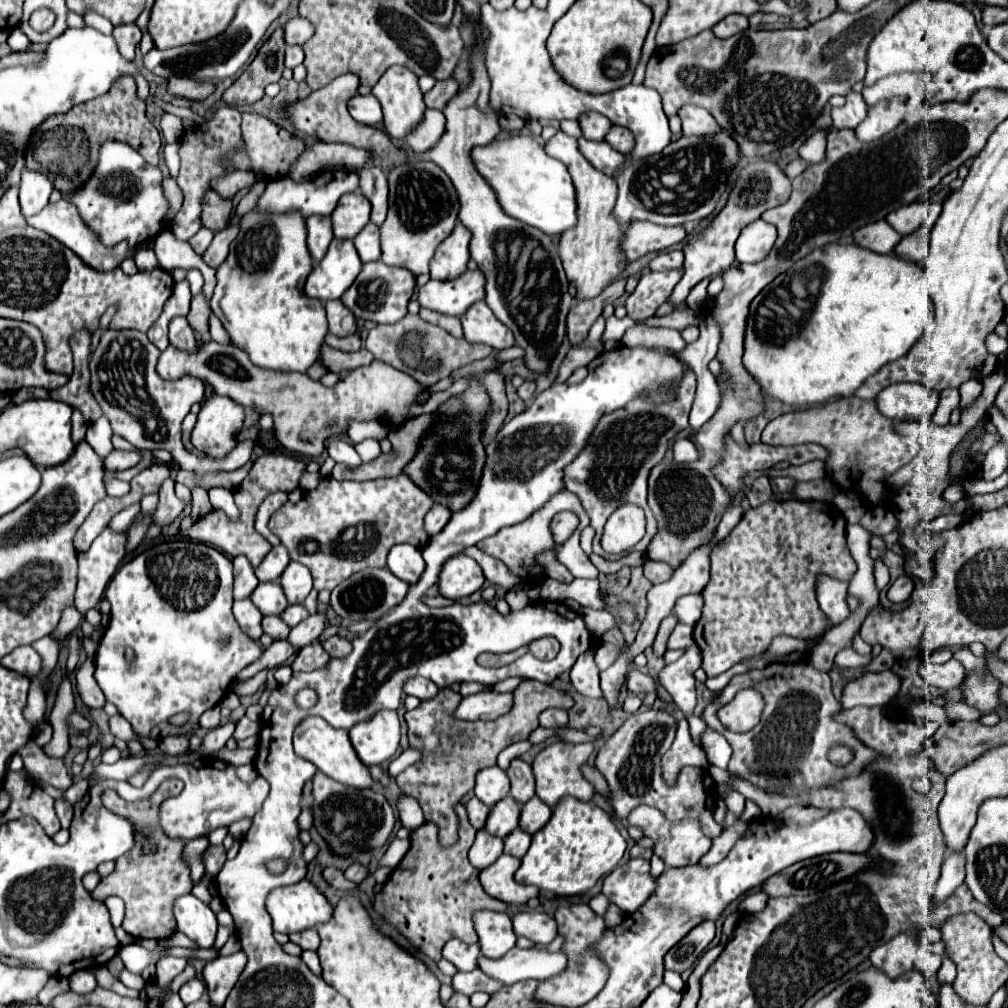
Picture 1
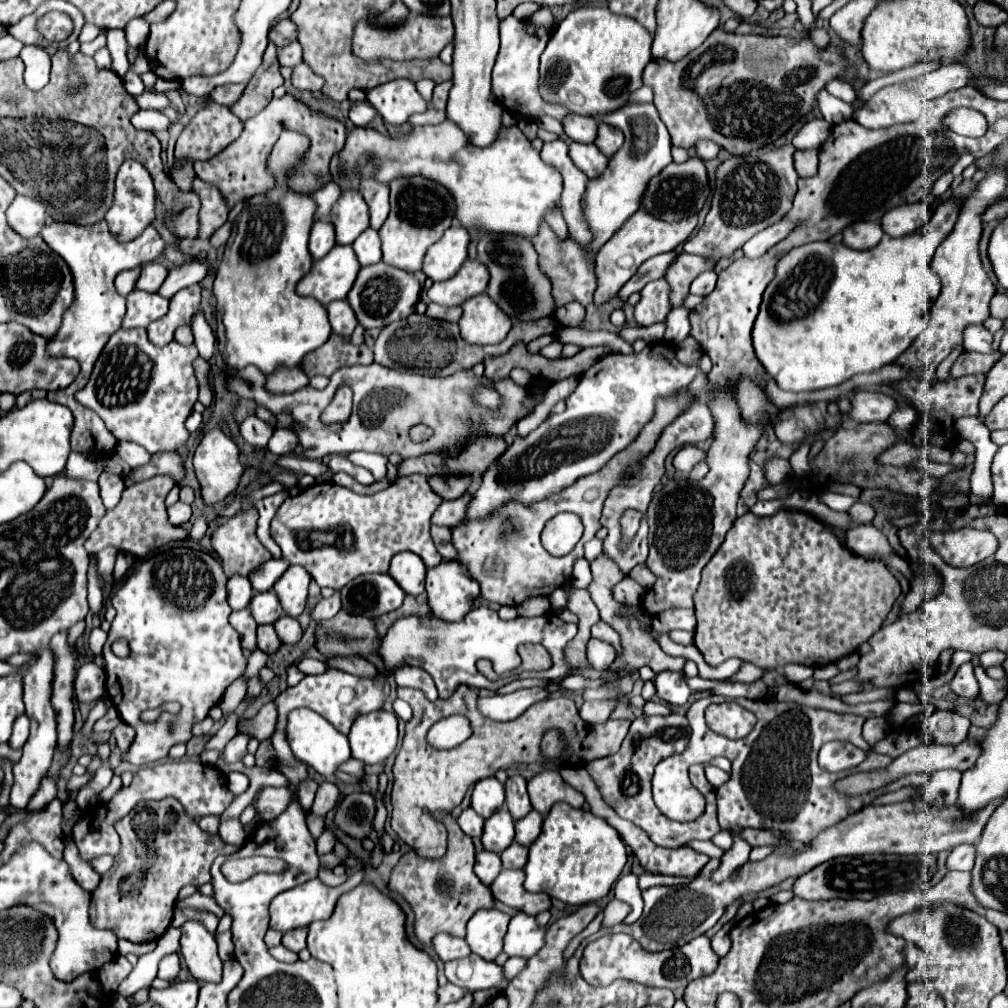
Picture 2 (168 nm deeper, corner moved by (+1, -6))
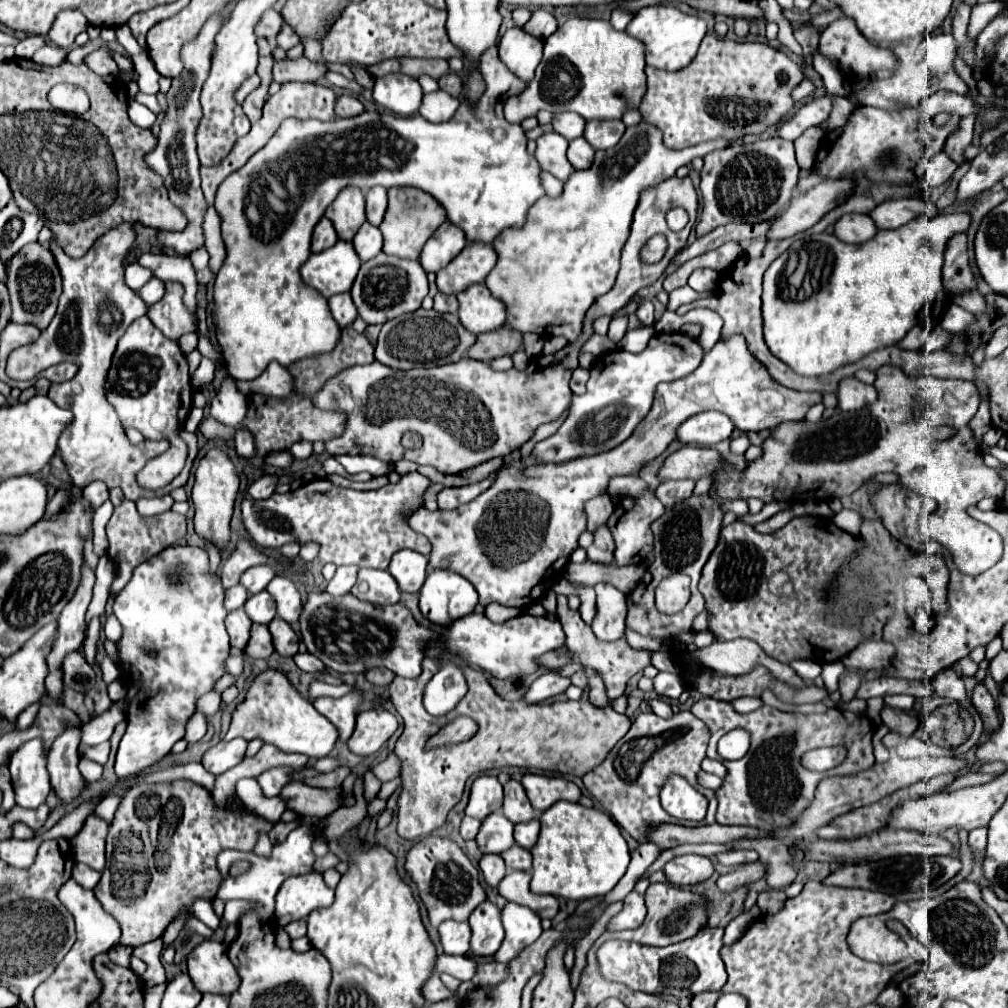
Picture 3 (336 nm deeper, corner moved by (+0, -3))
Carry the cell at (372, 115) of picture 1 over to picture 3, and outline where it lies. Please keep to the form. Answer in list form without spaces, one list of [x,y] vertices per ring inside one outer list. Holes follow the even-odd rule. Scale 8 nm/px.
[[[341,95],[341,97],[337,97],[335,111],[337,111],[339,117],[345,117],[347,119],[347,117],[361,115],[361,111],[365,111],[365,109],[363,109],[363,103],[359,99],[349,97],[349,95]]]

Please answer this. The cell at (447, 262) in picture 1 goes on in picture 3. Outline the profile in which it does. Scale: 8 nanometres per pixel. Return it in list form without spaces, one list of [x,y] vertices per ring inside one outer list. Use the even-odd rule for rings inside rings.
[[[445,221],[441,229],[437,229],[437,233],[433,233],[433,237],[427,241],[425,249],[421,251],[419,263],[427,273],[437,273],[445,269],[445,265],[449,265],[465,249],[465,245],[465,233],[453,223]]]

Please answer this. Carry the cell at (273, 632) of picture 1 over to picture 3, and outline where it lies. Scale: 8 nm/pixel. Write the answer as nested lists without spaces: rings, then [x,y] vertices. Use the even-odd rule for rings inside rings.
[[[253,625],[251,639],[249,639],[249,645],[245,647],[245,653],[251,659],[267,659],[273,651],[275,647],[273,647],[273,639],[267,625]]]

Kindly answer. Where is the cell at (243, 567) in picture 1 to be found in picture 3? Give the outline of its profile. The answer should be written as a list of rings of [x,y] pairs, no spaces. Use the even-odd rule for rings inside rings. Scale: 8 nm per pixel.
[[[241,583],[229,587],[229,589],[225,591],[225,609],[227,609],[227,611],[235,611],[235,609],[243,607],[245,601],[247,601],[247,597],[249,597],[249,593],[245,591],[245,587],[243,587]]]

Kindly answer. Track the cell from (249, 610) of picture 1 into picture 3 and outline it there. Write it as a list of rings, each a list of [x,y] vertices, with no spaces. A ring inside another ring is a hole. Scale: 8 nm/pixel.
[[[237,609],[237,611],[231,611],[225,619],[225,625],[227,625],[227,633],[231,637],[231,647],[243,651],[245,645],[249,643],[249,637],[251,637],[251,619],[247,617],[245,609]]]

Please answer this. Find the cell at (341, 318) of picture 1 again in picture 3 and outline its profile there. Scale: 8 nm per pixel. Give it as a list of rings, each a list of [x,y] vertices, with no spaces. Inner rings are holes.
[[[349,293],[333,295],[329,299],[329,309],[331,309],[331,315],[339,323],[341,329],[345,329],[347,325],[351,325],[357,319],[357,309],[355,309]]]

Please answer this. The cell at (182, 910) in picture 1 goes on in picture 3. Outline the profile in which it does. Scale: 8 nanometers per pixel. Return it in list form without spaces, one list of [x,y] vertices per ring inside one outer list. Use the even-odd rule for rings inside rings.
[[[215,939],[199,941],[187,955],[189,977],[201,993],[231,995],[239,987],[239,975],[227,957],[227,947]]]

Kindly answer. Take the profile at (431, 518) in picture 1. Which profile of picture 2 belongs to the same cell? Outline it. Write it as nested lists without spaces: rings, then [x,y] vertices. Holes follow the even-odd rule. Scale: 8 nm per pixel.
[[[466,492],[464,496],[456,498],[456,500],[442,502],[442,504],[438,506],[438,510],[434,512],[432,522],[438,524],[438,526],[448,526],[448,528],[460,524],[460,522],[464,520],[464,516],[466,516],[466,510],[468,510],[470,500],[472,500],[472,494]]]

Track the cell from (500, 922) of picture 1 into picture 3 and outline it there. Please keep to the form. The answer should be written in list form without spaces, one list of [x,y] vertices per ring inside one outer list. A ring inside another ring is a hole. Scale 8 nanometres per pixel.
[[[483,901],[469,917],[471,953],[477,957],[495,955],[503,941],[501,909],[491,901]]]

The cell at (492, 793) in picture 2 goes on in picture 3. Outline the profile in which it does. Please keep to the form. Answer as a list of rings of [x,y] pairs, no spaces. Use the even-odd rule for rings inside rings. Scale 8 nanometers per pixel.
[[[481,775],[471,787],[471,799],[465,809],[469,817],[483,821],[487,815],[499,811],[503,805],[503,785],[495,775]]]

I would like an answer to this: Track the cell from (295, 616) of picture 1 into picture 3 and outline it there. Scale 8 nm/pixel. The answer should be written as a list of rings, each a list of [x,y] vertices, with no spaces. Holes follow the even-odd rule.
[[[275,617],[271,623],[269,623],[269,631],[273,633],[273,645],[275,645],[275,651],[279,655],[287,655],[287,657],[293,657],[299,649],[299,635],[295,633],[295,629],[283,621],[281,617]]]

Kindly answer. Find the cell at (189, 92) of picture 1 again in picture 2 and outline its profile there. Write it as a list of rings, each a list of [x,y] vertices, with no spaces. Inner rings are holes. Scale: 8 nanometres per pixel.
[[[246,84],[220,86],[212,92],[212,100],[218,100],[218,104],[222,104],[222,106],[232,106],[240,100],[240,96],[244,94],[244,88],[246,88]]]

